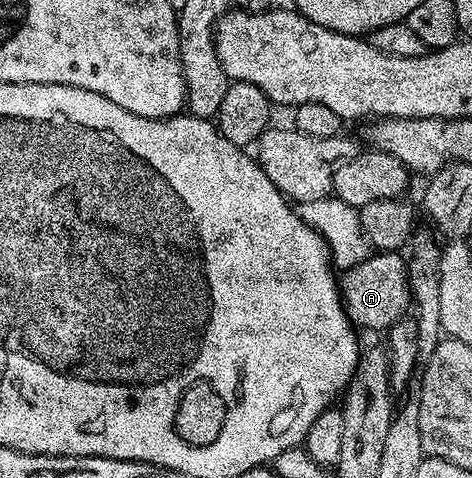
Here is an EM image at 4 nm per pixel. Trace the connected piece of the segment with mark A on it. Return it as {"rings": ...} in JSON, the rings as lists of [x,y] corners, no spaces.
{"rings":[[[397,252],[370,253],[369,257],[340,275],[339,289],[345,314],[350,323],[362,331],[388,331],[390,326],[406,317],[411,310],[409,267],[406,259]]]}

